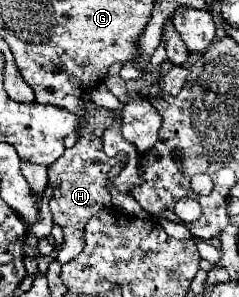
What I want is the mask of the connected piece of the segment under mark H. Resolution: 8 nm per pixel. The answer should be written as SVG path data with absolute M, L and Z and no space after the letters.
M87 133L77 139L77 143L71 149L65 149L61 159L57 159L53 165L47 167L49 171L49 185L53 187L53 197L49 199L51 215L57 225L61 225L65 233L63 249L57 255L59 263L69 263L71 257L77 257L85 247L85 225L89 219L103 211L105 205L113 205L111 191L109 191L109 177L107 173L115 167L127 161L127 153L119 153L117 157L107 157L103 153L103 141L101 137Z

